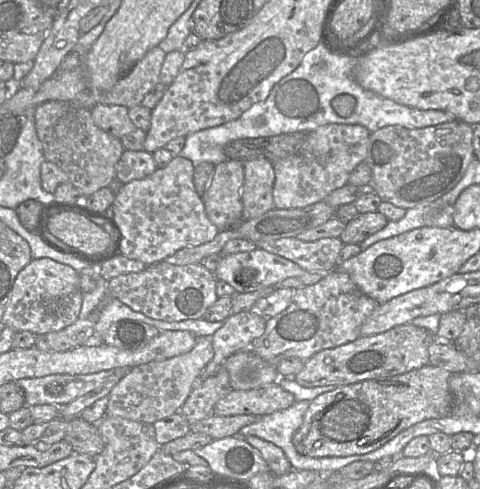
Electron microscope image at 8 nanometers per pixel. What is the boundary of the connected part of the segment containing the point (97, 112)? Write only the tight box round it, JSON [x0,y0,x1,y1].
[90,103,136,139]

